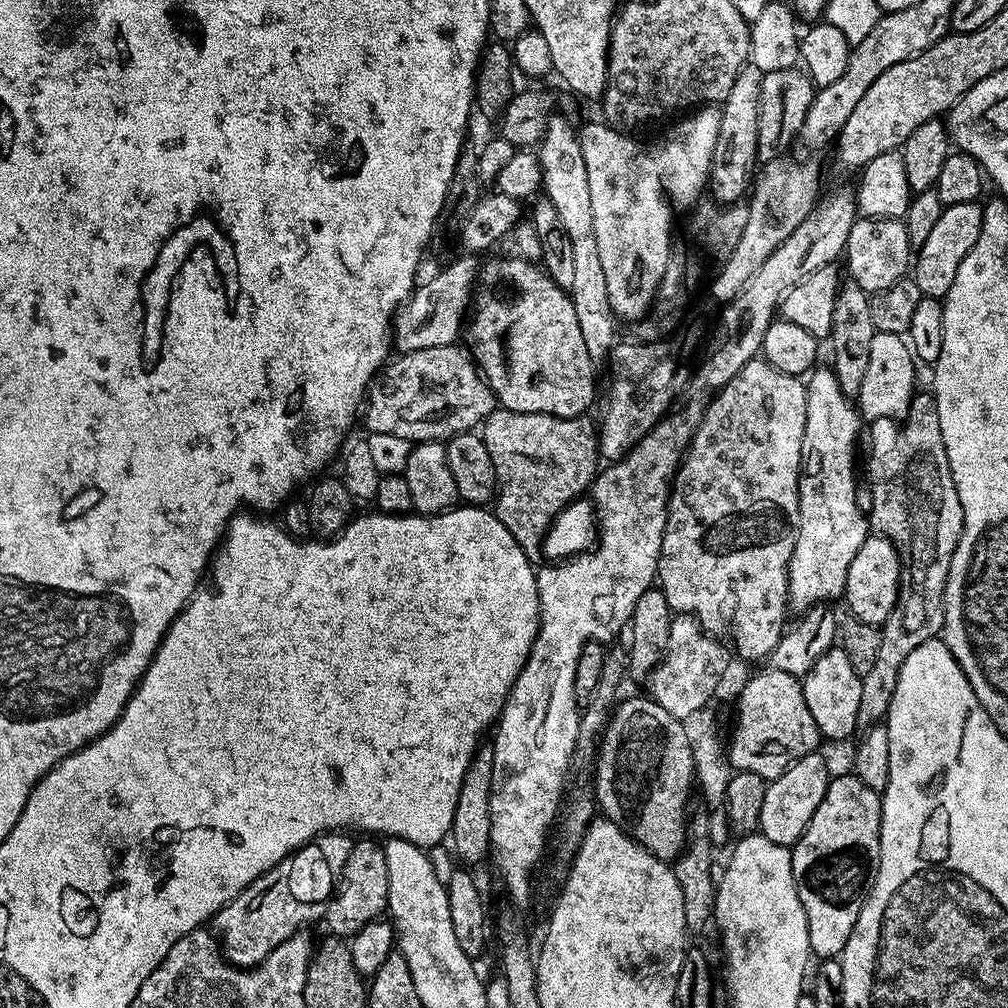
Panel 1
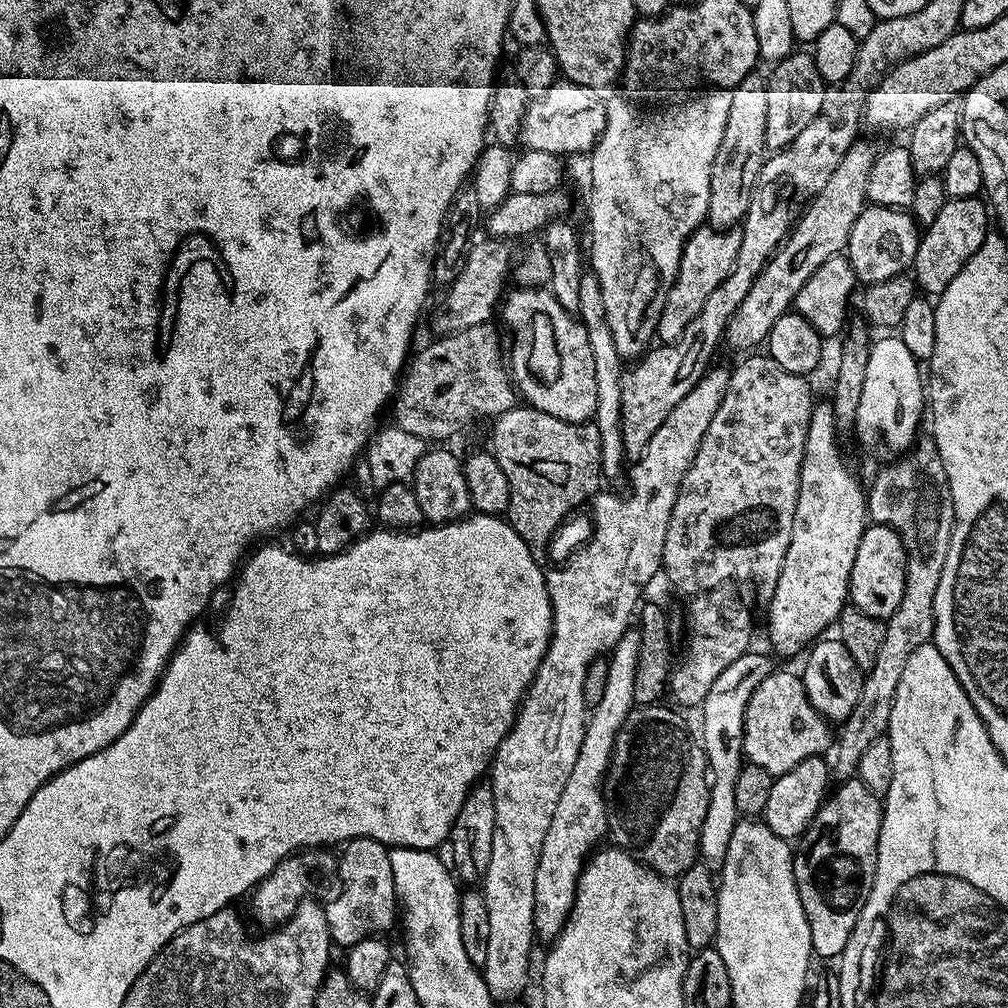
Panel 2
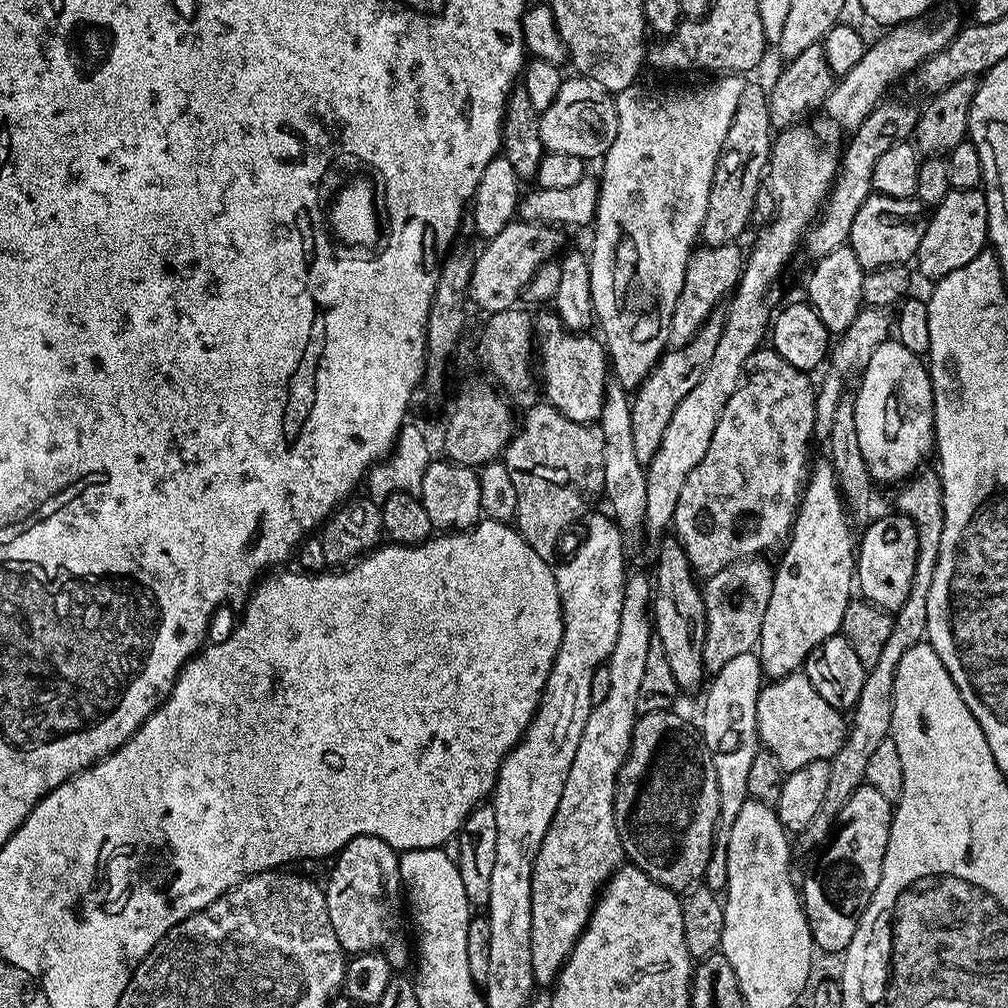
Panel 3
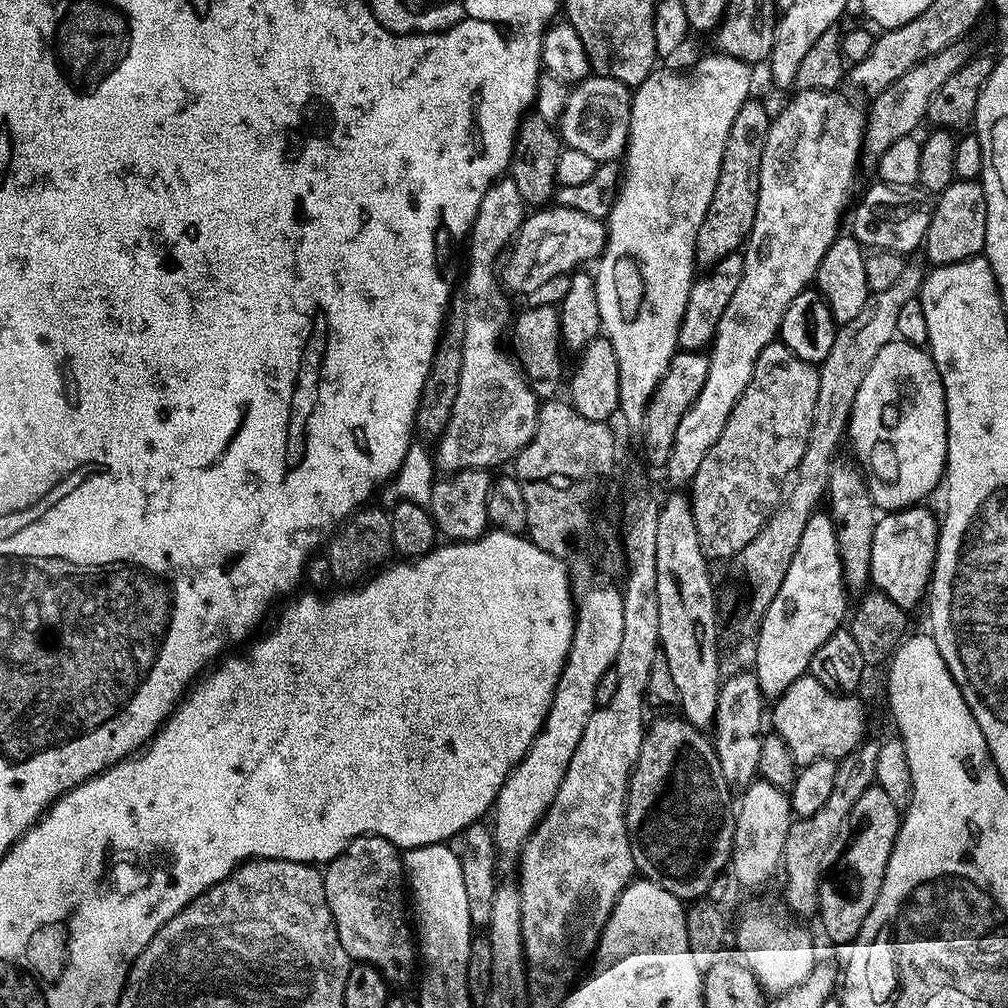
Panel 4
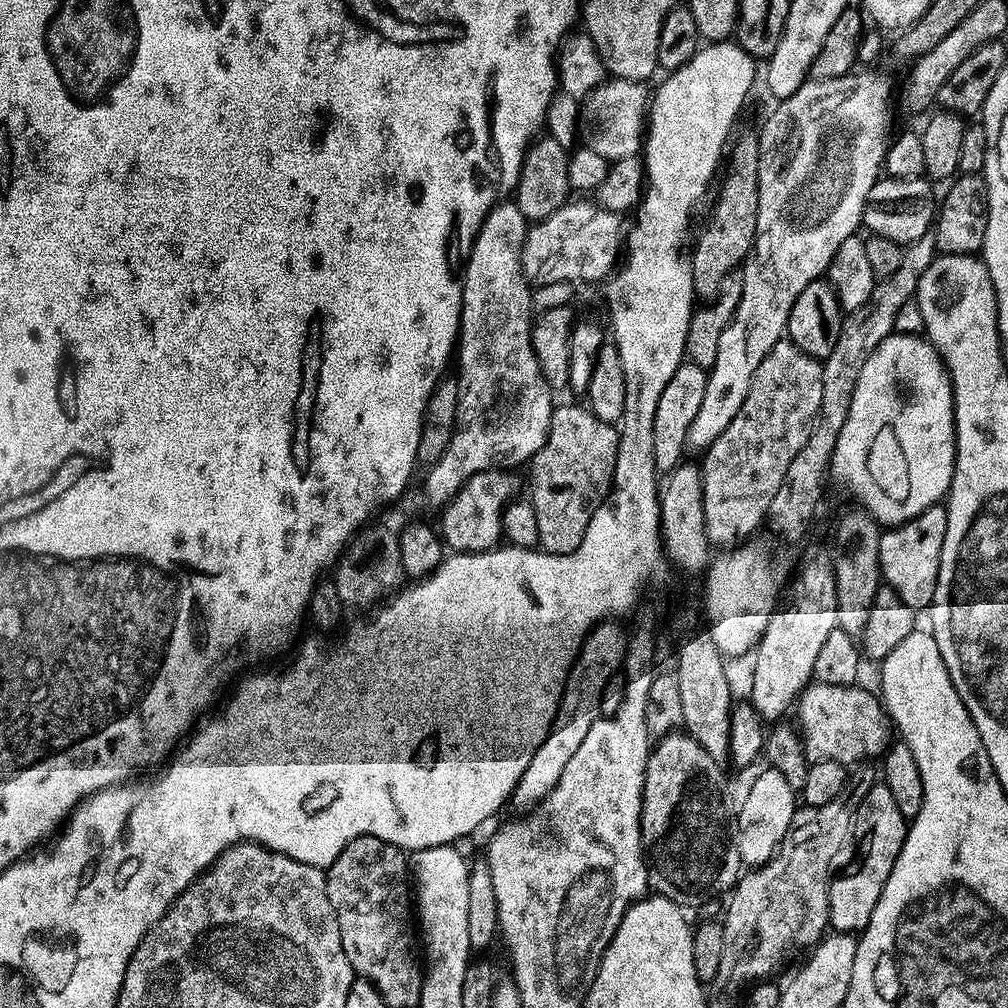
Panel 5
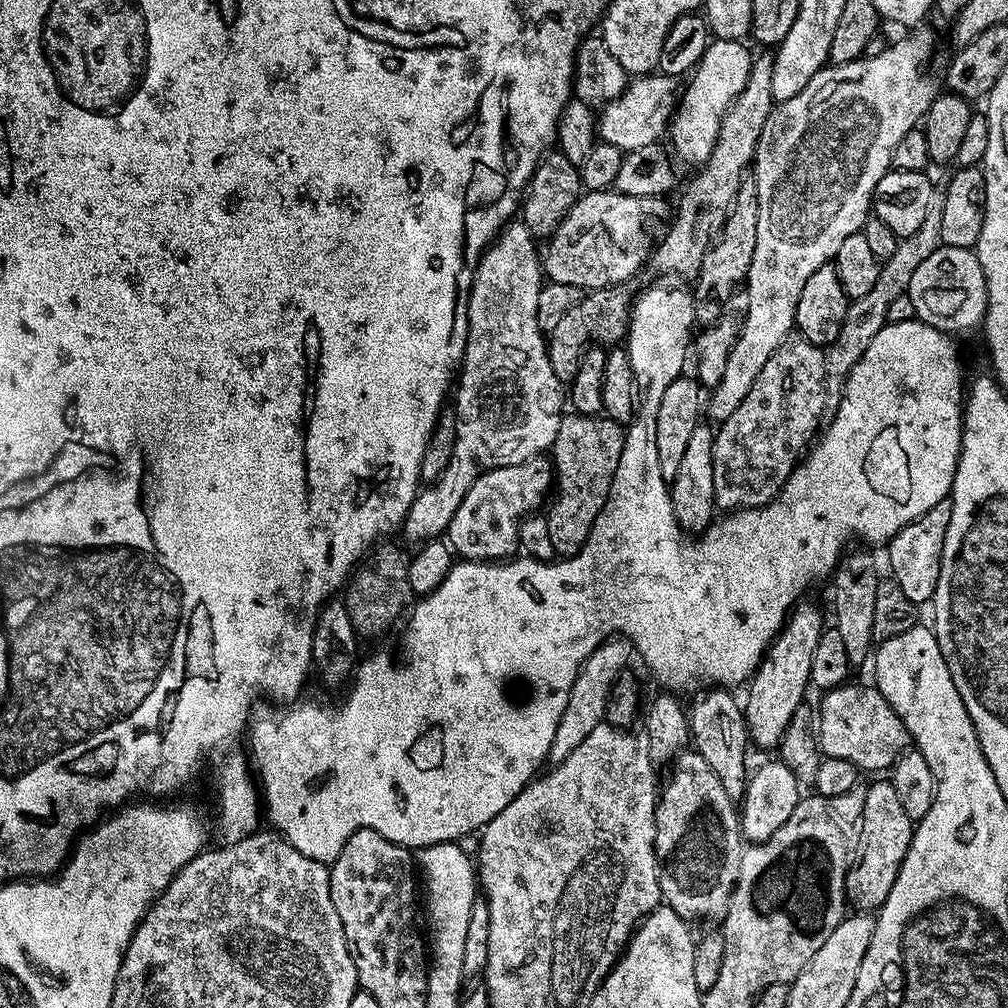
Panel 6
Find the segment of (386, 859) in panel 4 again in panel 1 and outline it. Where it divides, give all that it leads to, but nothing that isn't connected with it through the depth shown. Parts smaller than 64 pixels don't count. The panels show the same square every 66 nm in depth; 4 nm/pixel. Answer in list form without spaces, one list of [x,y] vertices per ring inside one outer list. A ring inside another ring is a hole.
[[[360,838],[353,843],[352,849],[350,850],[350,858],[346,858],[346,866],[341,870],[340,875],[338,877],[338,883],[330,897],[327,901],[326,907],[322,912],[322,920],[323,923],[328,923],[328,932],[333,936],[338,936],[341,938],[350,938],[353,936],[358,930],[362,930],[362,926],[366,926],[370,922],[374,922],[375,920],[381,919],[385,915],[387,906],[388,906],[388,871],[386,870],[386,854],[384,853],[383,847],[378,843],[375,844],[375,839],[372,838]]]

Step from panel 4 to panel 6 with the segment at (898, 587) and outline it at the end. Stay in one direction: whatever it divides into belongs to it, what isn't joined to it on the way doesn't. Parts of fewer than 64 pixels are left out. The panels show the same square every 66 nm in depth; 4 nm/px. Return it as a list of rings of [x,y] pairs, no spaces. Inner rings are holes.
[[[951,499],[938,502],[922,518],[910,522],[898,534],[887,541],[888,564],[892,567],[891,579],[902,586],[902,592],[906,598],[910,598],[913,604],[923,606],[931,601],[936,594],[938,578],[940,577],[940,563],[942,562],[942,546],[946,542],[946,530],[950,526],[950,514],[952,513]]]

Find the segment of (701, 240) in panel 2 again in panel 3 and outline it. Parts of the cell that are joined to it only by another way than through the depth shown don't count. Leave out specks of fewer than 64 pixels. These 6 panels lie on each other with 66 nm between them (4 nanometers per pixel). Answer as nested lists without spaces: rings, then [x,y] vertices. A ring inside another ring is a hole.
[[[739,243],[723,244],[713,248],[700,246],[693,251],[692,257],[688,260],[682,294],[678,296],[674,314],[670,318],[669,349],[686,346],[686,342],[690,342],[694,334],[698,334],[698,330],[706,322],[706,318],[710,318],[714,309],[721,307],[720,299],[724,295],[727,297],[739,284],[746,259],[745,249],[742,250],[740,247]]]

